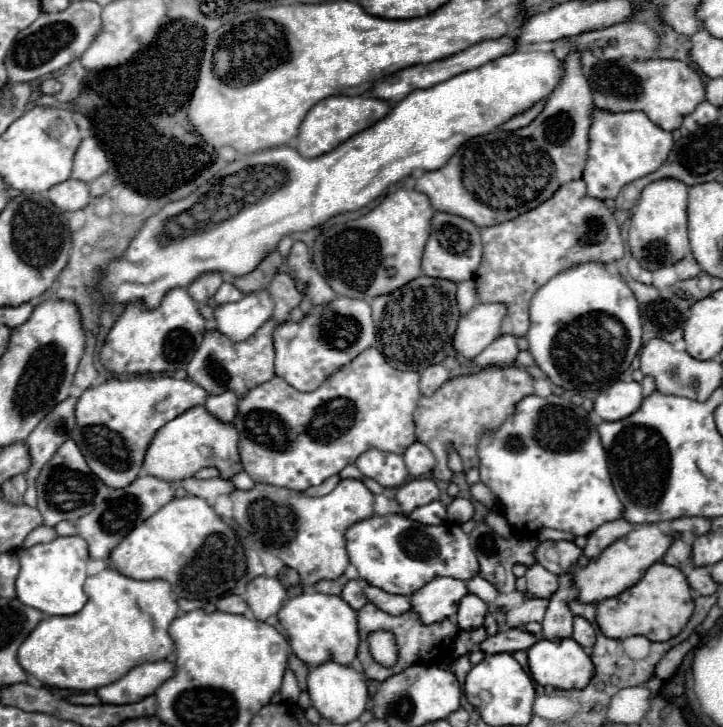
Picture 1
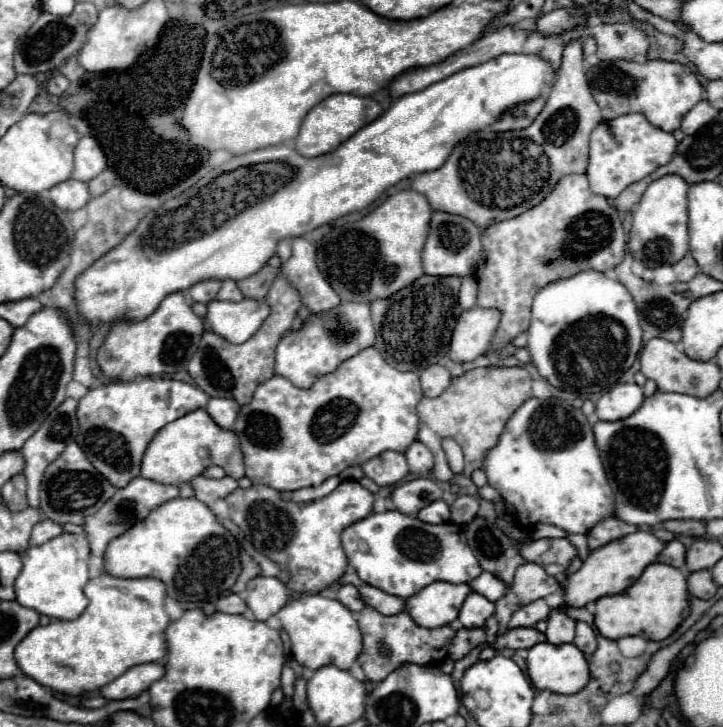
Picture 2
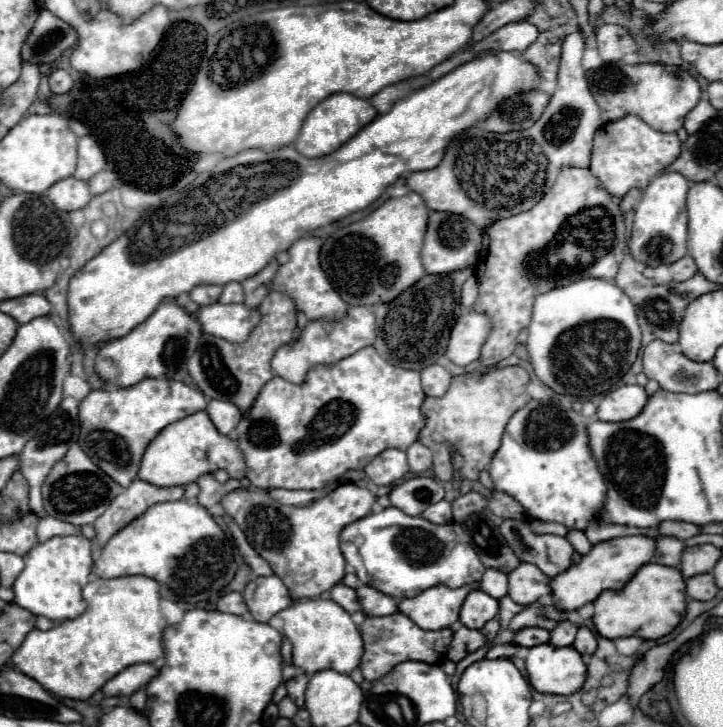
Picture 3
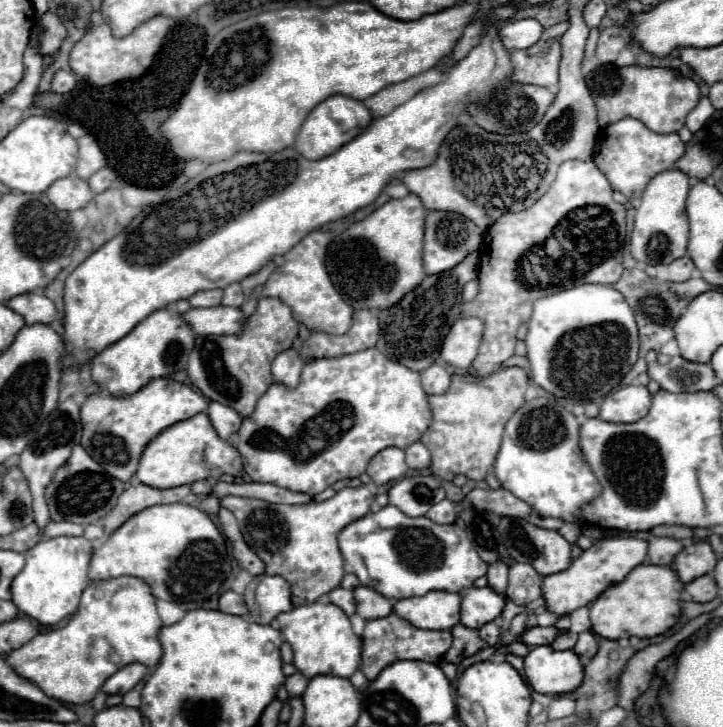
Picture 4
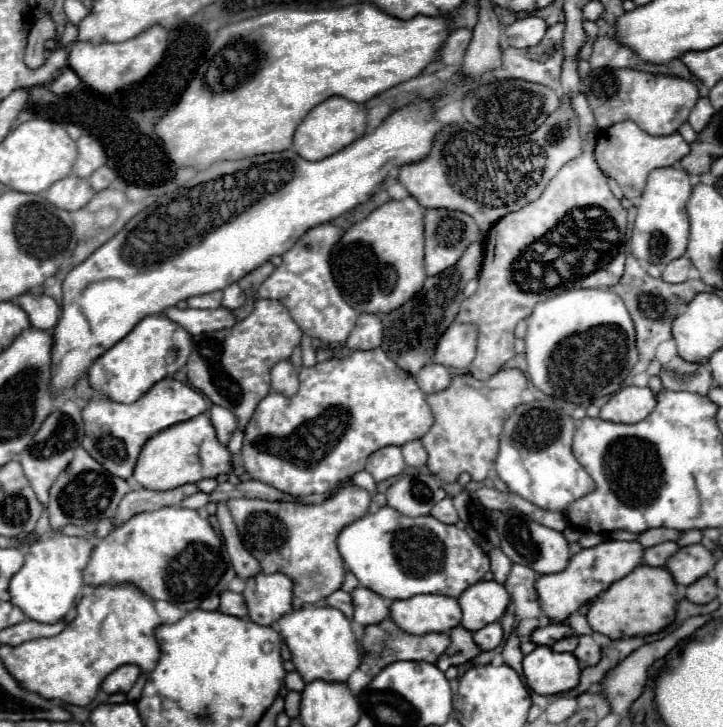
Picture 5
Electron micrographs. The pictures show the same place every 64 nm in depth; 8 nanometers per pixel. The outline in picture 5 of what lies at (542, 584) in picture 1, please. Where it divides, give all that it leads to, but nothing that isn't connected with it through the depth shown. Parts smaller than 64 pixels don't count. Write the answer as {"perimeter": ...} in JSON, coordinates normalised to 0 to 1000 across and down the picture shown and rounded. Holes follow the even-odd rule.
{"perimeter":[[[708,776],[708,784],[700,798],[700,812],[708,825],[728,823],[728,825],[741,825],[741,787],[733,779],[725,776]]]}

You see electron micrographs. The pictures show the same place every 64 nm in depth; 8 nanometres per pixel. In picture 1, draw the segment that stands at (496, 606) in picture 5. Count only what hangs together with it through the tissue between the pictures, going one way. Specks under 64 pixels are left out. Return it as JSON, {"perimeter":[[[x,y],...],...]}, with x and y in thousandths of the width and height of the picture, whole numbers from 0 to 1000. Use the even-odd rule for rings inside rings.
{"perimeter":[[[647,817],[633,831],[631,853],[633,853],[633,861],[639,867],[656,867],[656,864],[664,864],[669,858],[672,845],[675,845],[675,831],[667,828],[661,820]]]}

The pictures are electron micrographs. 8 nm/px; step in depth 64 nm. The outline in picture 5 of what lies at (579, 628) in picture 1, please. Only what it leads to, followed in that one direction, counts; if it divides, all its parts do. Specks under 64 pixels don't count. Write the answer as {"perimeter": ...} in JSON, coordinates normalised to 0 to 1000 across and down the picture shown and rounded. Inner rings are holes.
{"perimeter":[[[802,875],[794,902],[802,908],[805,916],[822,916],[830,908],[830,889],[822,883],[819,875]]]}

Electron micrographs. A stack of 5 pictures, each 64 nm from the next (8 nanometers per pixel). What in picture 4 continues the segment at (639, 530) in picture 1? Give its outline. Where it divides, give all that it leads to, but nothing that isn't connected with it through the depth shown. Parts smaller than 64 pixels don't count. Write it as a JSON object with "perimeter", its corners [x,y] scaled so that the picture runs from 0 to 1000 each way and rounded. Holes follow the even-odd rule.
{"perimeter":[[[835,740],[819,748],[819,754],[808,757],[802,768],[791,770],[791,776],[763,792],[755,792],[750,801],[750,814],[755,823],[755,834],[769,847],[791,845],[802,834],[813,834],[824,825],[838,809],[860,801],[880,779],[893,773],[896,768],[896,746],[885,740]]]}

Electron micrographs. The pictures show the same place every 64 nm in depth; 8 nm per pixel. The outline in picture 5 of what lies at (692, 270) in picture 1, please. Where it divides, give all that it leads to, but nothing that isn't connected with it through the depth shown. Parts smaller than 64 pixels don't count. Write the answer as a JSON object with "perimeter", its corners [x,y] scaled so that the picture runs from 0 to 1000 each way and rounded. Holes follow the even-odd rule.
{"perimeter":[[[949,352],[935,355],[921,366],[916,385],[921,385],[921,388],[949,388],[952,380],[954,380],[954,371],[957,371],[957,360]]]}

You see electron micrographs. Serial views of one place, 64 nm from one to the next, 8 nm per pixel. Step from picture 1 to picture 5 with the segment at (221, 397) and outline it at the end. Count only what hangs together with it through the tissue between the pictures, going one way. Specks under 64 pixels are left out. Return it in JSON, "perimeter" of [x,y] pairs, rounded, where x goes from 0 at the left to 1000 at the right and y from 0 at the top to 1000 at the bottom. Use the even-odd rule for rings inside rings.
{"perimeter":[[[293,558],[290,561],[290,578],[299,589],[299,600],[307,611],[315,611],[318,600],[324,597],[326,586],[329,586],[329,578],[326,572],[315,564],[315,561],[307,561],[307,558]]]}

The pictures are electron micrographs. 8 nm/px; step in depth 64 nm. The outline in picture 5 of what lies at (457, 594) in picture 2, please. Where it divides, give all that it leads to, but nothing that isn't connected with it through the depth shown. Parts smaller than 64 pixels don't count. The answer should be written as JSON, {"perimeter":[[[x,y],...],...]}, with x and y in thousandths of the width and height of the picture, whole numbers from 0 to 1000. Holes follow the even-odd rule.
{"perimeter":[[[578,817],[564,825],[545,825],[539,847],[562,869],[622,869],[636,858],[633,825],[611,817]]]}

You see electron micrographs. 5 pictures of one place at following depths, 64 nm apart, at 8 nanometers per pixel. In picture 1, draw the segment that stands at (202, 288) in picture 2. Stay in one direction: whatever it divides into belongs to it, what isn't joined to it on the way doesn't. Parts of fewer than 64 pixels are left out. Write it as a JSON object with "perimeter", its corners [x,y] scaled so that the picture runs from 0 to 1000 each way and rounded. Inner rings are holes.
{"perimeter":[[[285,374],[279,380],[274,380],[263,393],[260,402],[268,413],[274,415],[285,415],[296,407],[296,402],[315,385],[315,380],[310,380],[307,374]]]}

